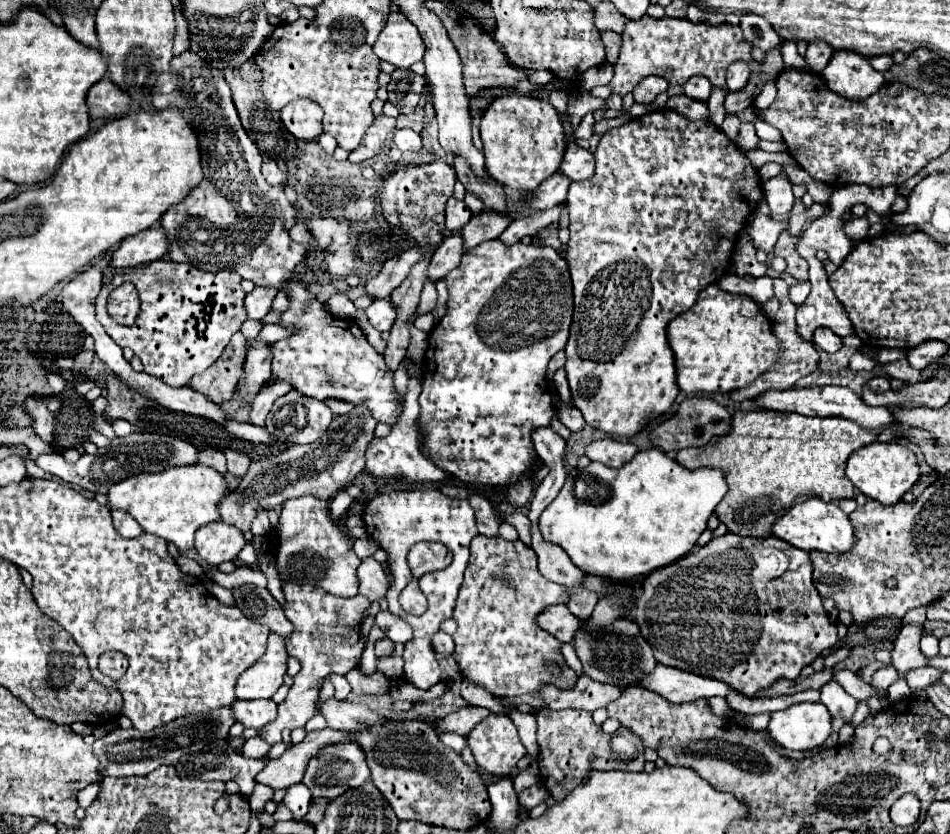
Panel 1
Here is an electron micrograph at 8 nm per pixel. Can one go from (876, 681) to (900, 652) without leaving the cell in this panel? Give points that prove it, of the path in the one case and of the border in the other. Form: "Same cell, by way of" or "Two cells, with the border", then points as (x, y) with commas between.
Two cells, with the border (889, 687), (894, 681), (898, 680), (897, 669), (890, 663)

